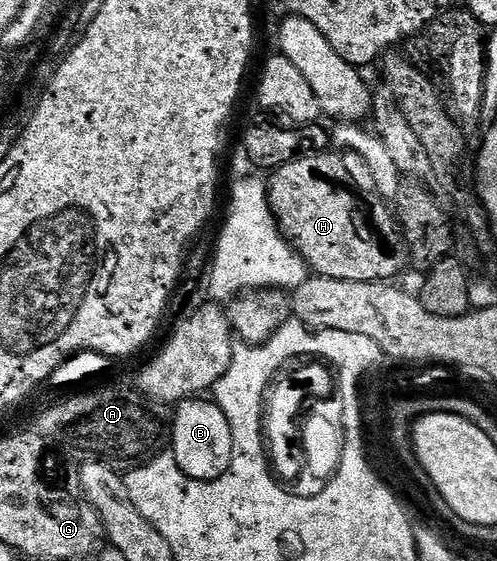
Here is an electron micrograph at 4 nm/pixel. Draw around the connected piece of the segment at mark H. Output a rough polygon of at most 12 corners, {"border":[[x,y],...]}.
{"border":[[329,149],[275,168],[276,224],[319,278],[395,280],[385,200]]}

